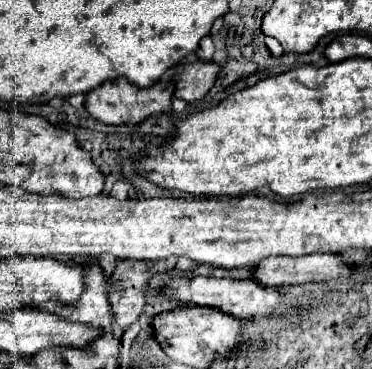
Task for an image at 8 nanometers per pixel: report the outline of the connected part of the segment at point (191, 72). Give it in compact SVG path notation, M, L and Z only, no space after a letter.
M194 61L194 63L178 65L178 75L174 77L174 83L176 83L174 95L188 103L202 99L214 85L218 71L220 71L220 65L212 61L208 63Z

